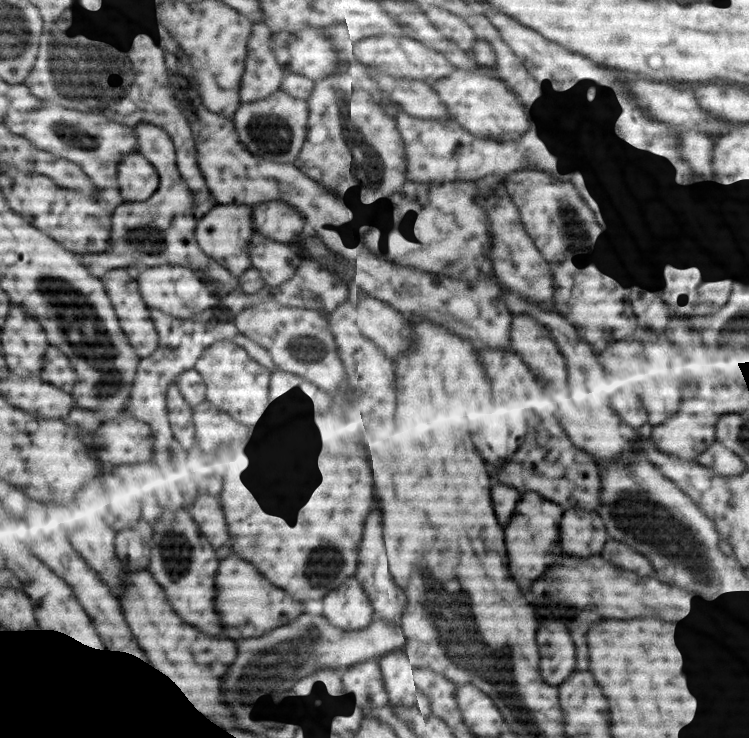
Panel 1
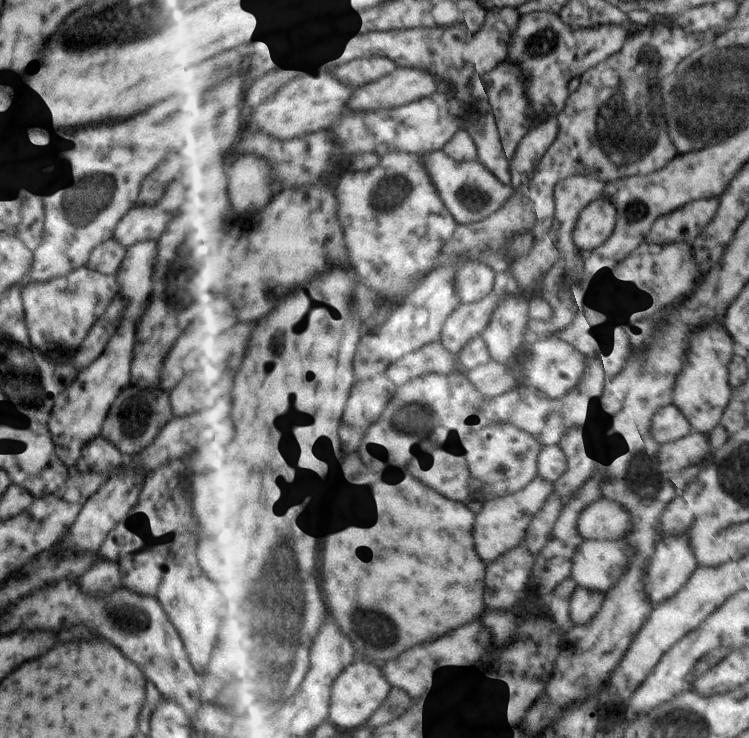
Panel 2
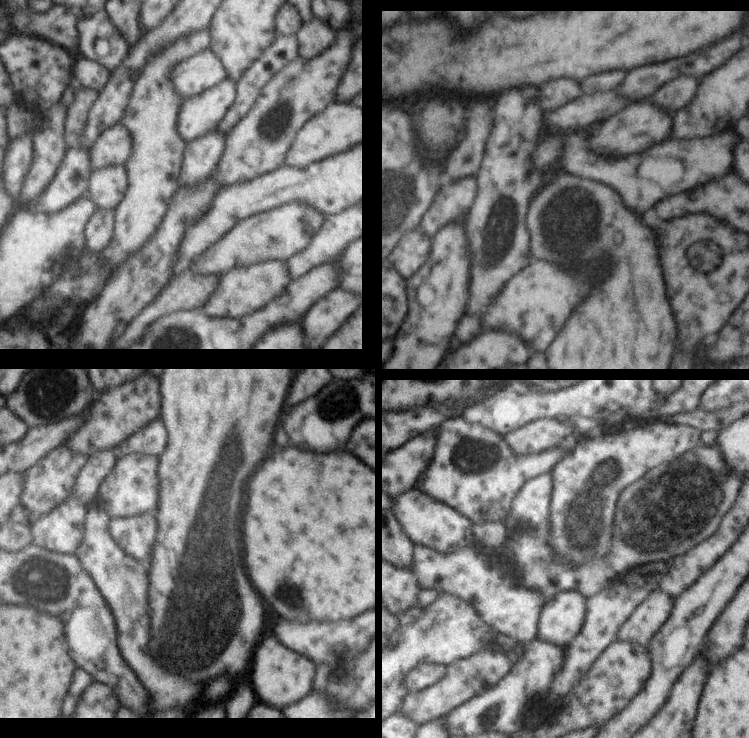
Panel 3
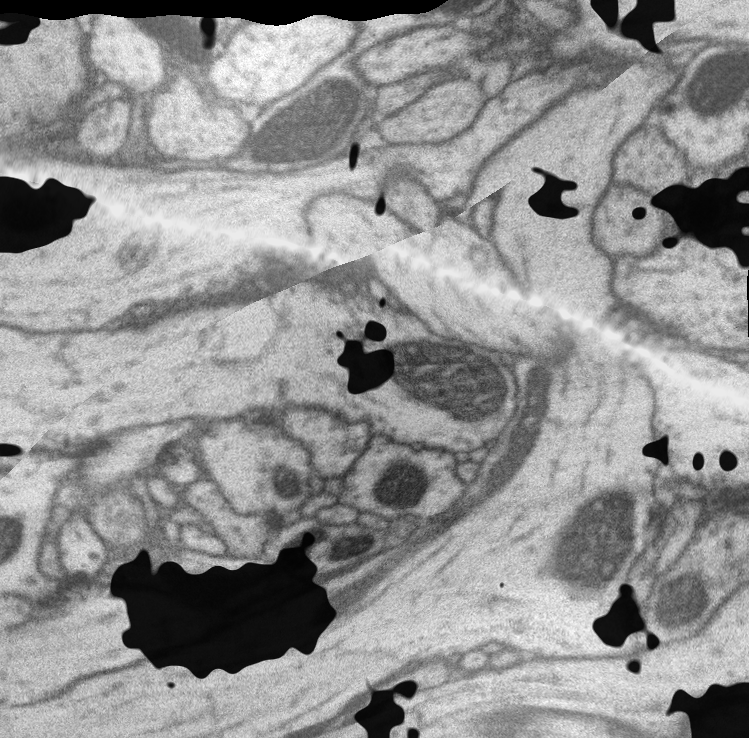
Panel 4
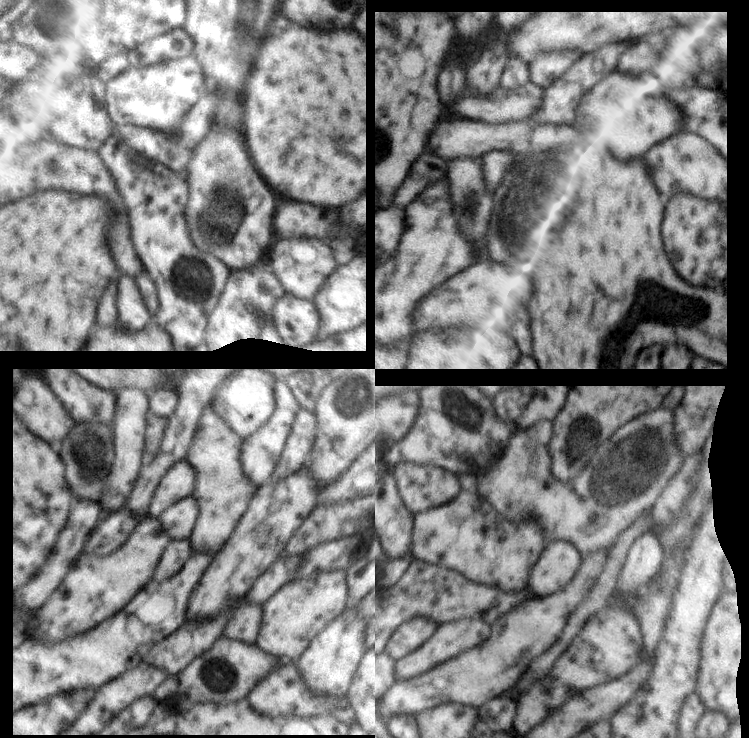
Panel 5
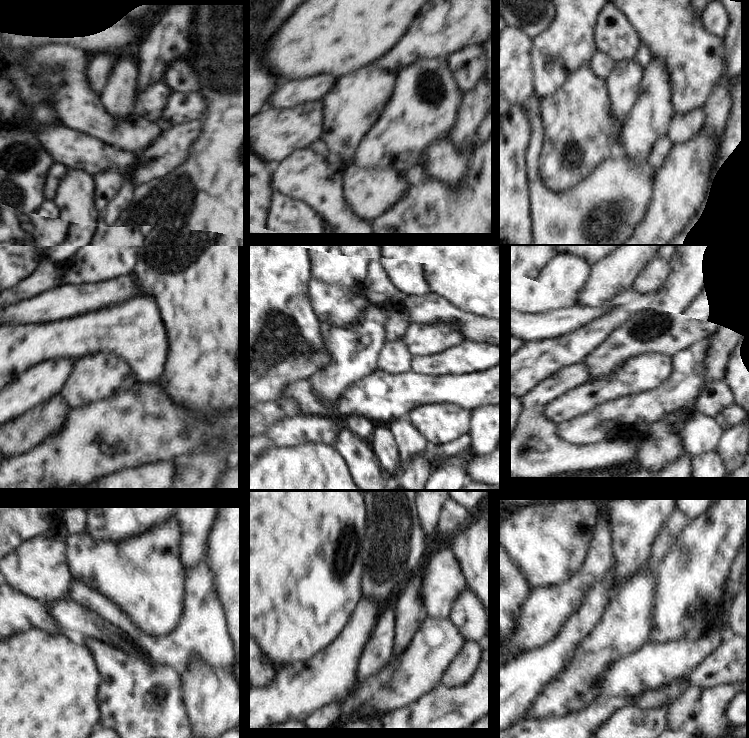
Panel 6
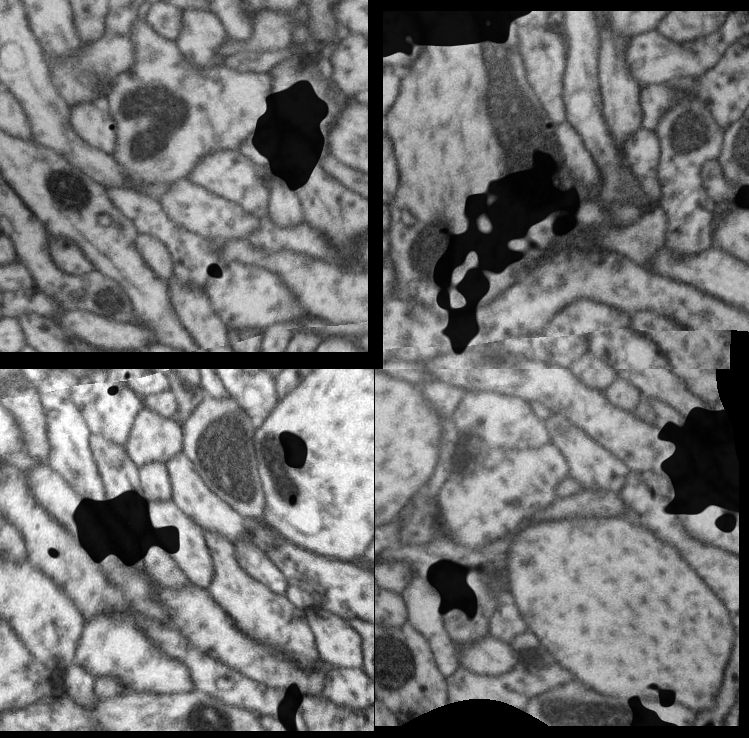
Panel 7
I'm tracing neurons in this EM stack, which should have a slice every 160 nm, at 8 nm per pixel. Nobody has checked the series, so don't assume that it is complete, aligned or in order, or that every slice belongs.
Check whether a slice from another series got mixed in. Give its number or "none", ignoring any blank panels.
4

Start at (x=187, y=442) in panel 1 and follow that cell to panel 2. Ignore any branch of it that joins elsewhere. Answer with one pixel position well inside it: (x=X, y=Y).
(x=581, y=461)

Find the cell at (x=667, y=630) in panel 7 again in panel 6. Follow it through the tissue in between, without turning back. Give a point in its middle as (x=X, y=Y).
(x=18, y=715)

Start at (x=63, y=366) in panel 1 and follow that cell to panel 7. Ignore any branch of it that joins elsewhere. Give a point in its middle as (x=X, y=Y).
(x=108, y=405)

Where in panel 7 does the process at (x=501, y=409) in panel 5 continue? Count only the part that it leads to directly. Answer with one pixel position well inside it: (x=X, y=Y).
(x=201, y=33)

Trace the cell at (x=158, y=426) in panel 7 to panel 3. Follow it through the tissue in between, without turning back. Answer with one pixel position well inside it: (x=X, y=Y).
(x=153, y=173)

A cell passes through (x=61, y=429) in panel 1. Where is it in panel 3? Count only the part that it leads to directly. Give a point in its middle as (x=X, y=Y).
(x=259, y=144)

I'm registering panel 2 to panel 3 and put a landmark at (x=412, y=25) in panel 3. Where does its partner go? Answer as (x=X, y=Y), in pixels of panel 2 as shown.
(x=101, y=30)

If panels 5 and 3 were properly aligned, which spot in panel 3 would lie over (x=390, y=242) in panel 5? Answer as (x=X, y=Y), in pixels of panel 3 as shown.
(x=423, y=253)

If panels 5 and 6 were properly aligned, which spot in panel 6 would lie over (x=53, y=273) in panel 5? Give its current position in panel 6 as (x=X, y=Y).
(x=18, y=731)

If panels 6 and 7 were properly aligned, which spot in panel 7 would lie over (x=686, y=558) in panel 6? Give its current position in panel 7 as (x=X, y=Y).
(x=24, y=383)

